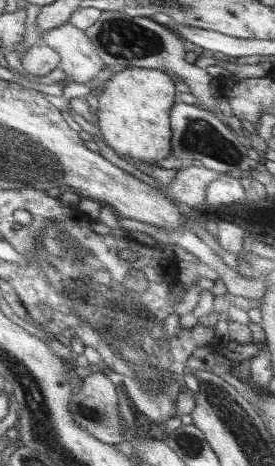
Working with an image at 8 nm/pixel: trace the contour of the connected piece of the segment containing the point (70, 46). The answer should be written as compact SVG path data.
M70 23L44 31L40 45L58 53L66 83L88 83L102 71L102 61L96 57L92 41L84 35L82 29L76 29Z

